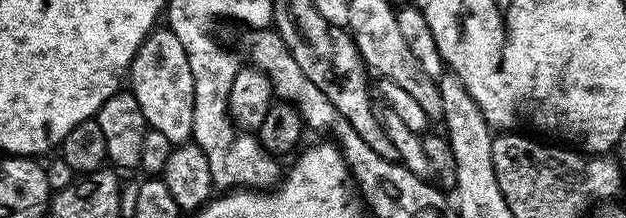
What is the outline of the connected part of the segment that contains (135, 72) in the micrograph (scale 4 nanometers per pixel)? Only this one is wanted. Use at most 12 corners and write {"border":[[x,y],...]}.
{"border":[[153,30],[132,59],[145,124],[189,142],[194,77],[186,49]]}

